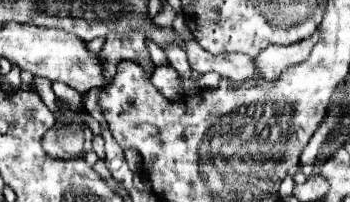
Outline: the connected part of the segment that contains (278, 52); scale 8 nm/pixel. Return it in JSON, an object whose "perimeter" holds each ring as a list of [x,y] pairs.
{"perimeter":[[[318,31],[312,37],[292,45],[270,45],[256,57],[256,67],[262,71],[264,79],[274,81],[282,69],[306,61],[314,43],[318,43]]]}

